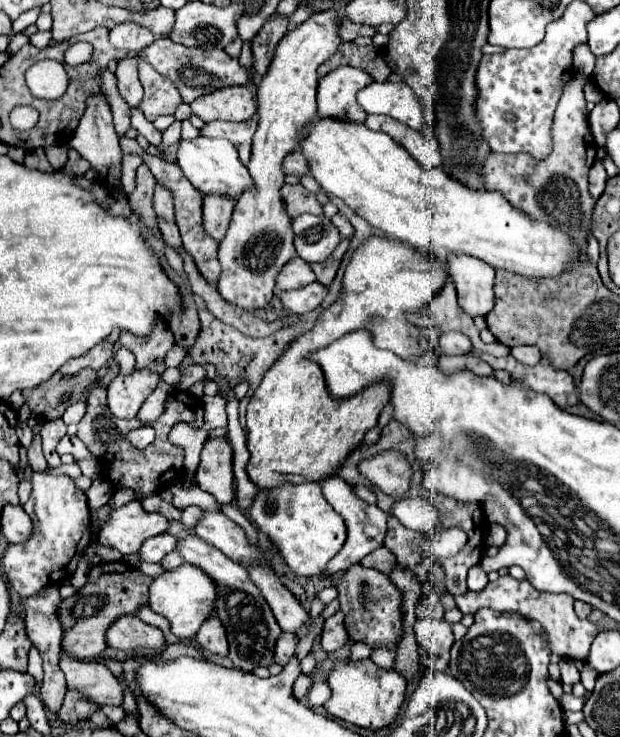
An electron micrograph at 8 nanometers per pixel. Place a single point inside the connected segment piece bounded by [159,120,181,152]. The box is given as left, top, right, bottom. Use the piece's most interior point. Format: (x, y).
(173, 134)

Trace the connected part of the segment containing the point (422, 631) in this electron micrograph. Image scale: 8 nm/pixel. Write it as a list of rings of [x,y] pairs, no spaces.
[[[435,618],[417,620],[415,636],[417,636],[417,644],[423,646],[431,656],[441,656],[443,652],[449,652],[449,648],[455,642],[449,622]]]

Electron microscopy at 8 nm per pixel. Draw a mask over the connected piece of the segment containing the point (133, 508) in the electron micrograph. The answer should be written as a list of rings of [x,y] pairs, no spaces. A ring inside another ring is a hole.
[[[137,500],[113,508],[109,518],[99,530],[99,544],[119,550],[123,556],[137,554],[141,544],[167,530],[167,518],[159,514],[149,514],[141,508]]]

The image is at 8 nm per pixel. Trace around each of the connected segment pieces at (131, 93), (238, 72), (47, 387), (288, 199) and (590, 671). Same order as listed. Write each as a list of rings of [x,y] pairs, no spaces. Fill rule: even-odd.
[[[127,58],[121,60],[117,64],[117,88],[119,94],[125,102],[129,102],[129,106],[137,106],[143,98],[143,86],[141,80],[137,76],[137,62],[135,58]]]
[[[169,38],[155,40],[151,46],[143,48],[137,54],[137,58],[147,58],[147,62],[151,62],[151,66],[155,66],[155,70],[159,70],[159,74],[163,74],[165,78],[171,78],[171,82],[175,82],[175,88],[179,90],[183,102],[187,102],[187,104],[217,88],[249,82],[249,74],[247,74],[247,70],[243,70],[239,66],[239,60],[227,56],[223,50],[207,52],[201,48],[187,48],[187,46],[179,46],[177,42],[171,42]]]
[[[81,370],[75,376],[65,376],[65,374],[61,376],[61,372],[55,372],[47,382],[37,386],[35,390],[23,392],[25,404],[31,406],[33,414],[37,414],[45,420],[59,418],[67,408],[67,404],[59,404],[61,396],[71,394],[69,400],[77,402],[95,378],[97,378],[97,372],[93,372],[93,370]]]
[[[285,184],[281,188],[281,196],[285,200],[285,208],[287,208],[287,214],[291,218],[299,216],[299,214],[315,214],[315,216],[321,216],[323,210],[321,210],[321,204],[317,202],[315,194],[305,190],[301,184]]]
[[[583,664],[583,668],[581,668],[581,682],[583,682],[583,686],[587,690],[593,690],[597,676],[599,676],[599,672],[595,668],[591,668],[589,664]]]

